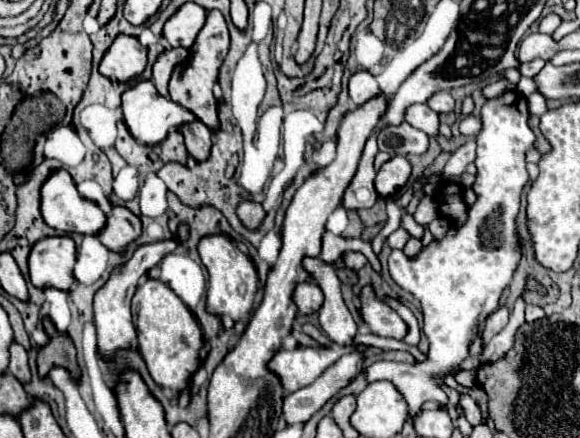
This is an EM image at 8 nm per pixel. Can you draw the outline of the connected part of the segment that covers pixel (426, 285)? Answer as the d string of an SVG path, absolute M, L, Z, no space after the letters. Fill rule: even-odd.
M507 91L501 97L487 99L483 109L481 109L481 119L483 119L483 129L477 135L477 177L473 183L473 191L477 195L475 205L467 213L467 221L461 223L459 227L449 227L449 231L441 239L433 239L427 247L423 247L415 257L407 257L403 251L393 251L389 255L389 273L393 281L413 293L413 296L421 301L421 311L423 311L423 331L429 339L429 353L427 361L415 363L415 365L397 365L395 361L375 361L373 365L365 367L365 379L367 383L387 379L395 383L399 393L405 397L409 411L417 413L421 409L421 403L425 401L437 401L441 405L448 402L447 395L439 389L439 383L443 383L443 375L447 375L451 369L459 367L461 361L469 355L469 345L471 339L475 337L477 323L485 319L487 313L485 309L497 309L503 289L509 285L517 263L519 263L519 243L517 243L517 233L515 233L515 217L519 211L519 197L529 181L527 169L525 169L525 153L533 149L535 135L529 129L529 111L527 111L527 101L519 91ZM453 261L479 261L479 281L471 283L471 279L463 281L449 281L445 279L445 273L453 273Z

